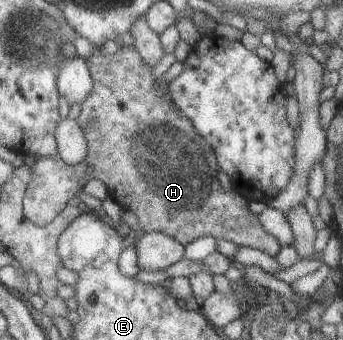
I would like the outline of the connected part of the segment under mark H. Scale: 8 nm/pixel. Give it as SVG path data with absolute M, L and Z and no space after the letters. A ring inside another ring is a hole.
M133 45L121 47L113 54L93 52L87 64L93 79L93 90L76 120L86 133L89 156L78 165L66 163L58 155L37 159L31 165L33 176L23 203L27 217L39 226L50 223L67 208L68 201L84 189L86 183L96 178L106 184L110 197L121 209L136 213L144 233L162 232L182 245L197 237L210 236L276 257L281 249L276 238L266 232L257 215L247 209L248 198L243 193L237 189L224 191L224 185L220 185L221 167L215 150L195 132L191 121L175 108L168 99L167 89L162 93L152 77L152 66L144 61L140 52ZM90 119L96 119L94 127L88 125Z

